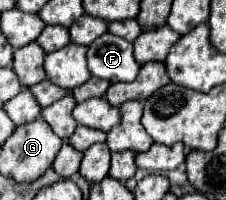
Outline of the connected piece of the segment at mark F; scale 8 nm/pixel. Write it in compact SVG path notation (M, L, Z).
M109 32L89 44L87 66L91 76L111 84L135 80L141 68L133 58L133 44Z

